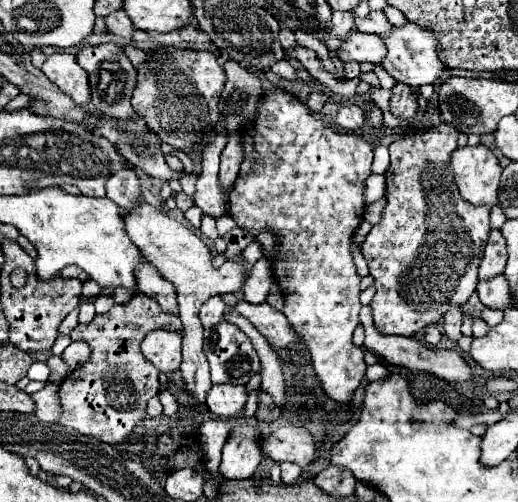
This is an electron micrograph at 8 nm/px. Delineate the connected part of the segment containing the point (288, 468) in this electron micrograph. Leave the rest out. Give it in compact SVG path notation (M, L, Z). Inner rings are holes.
M290 462L280 464L280 468L282 468L282 482L286 482L286 484L294 484L302 474L302 470L296 464L290 464Z

